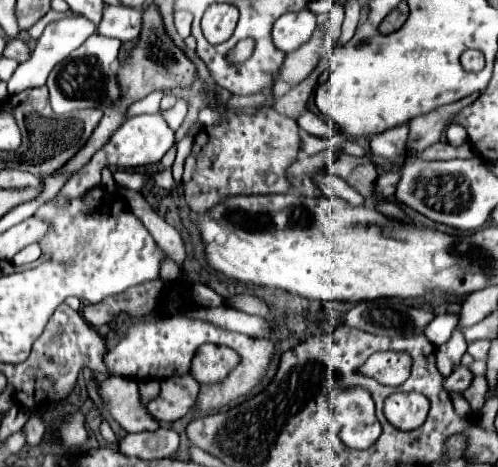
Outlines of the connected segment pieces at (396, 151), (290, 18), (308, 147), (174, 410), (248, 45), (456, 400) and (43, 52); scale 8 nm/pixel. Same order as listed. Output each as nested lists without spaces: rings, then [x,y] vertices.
[[[397,125],[395,129],[387,129],[387,133],[377,133],[375,137],[371,137],[371,153],[401,163],[401,153],[405,151],[407,133],[409,125]]]
[[[303,9],[297,13],[281,15],[273,25],[273,43],[285,53],[299,49],[317,27],[317,17],[311,11]]]
[[[303,135],[303,153],[307,153],[307,155],[315,155],[315,153],[319,153],[319,151],[325,151],[327,147],[333,147],[333,145],[339,145],[339,143],[343,143],[345,141],[345,137],[343,135],[339,135],[339,137],[333,137],[333,139],[315,139],[315,137],[311,137],[311,135]]]
[[[169,377],[161,381],[161,395],[149,403],[149,413],[163,423],[181,419],[199,395],[199,383],[193,377]]]
[[[251,39],[239,41],[239,45],[235,45],[235,49],[231,49],[231,51],[227,53],[227,61],[235,63],[235,65],[237,65],[237,63],[243,63],[247,57],[251,57],[253,47],[255,47],[255,41],[251,41]]]
[[[451,393],[451,401],[453,401],[455,411],[457,411],[461,417],[469,417],[469,413],[471,413],[469,403],[467,403],[463,397],[457,397],[457,395],[459,395],[459,393]]]
[[[67,17],[67,19],[61,19],[61,21],[51,23],[51,25],[43,31],[41,39],[37,41],[37,45],[35,45],[29,61],[21,63],[21,65],[15,69],[15,73],[11,75],[11,79],[7,81],[7,91],[9,91],[9,95],[15,95],[15,93],[19,93],[19,91],[23,91],[23,89],[31,89],[31,87],[41,87],[41,85],[45,85],[47,75],[51,73],[51,69],[53,69],[59,61],[63,61],[71,51],[75,51],[75,49],[77,49],[89,35],[93,35],[93,33],[95,33],[95,25],[93,25],[87,17]]]

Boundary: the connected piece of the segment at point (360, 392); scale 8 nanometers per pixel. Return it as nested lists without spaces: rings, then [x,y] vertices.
[[[367,387],[339,389],[335,415],[341,425],[341,439],[347,447],[367,449],[381,435],[381,423],[375,415],[375,401]]]

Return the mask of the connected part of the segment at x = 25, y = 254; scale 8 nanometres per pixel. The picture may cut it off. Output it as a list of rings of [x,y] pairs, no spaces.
[[[31,243],[29,247],[25,247],[25,249],[21,249],[15,257],[13,257],[13,263],[15,265],[29,265],[29,263],[33,263],[33,261],[37,261],[41,257],[41,247],[37,245],[37,243]]]

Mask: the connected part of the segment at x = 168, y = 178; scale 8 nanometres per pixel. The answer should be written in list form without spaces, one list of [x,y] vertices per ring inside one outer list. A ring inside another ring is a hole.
[[[168,168],[164,170],[163,172],[157,173],[153,175],[153,183],[154,186],[158,186],[167,192],[172,192],[174,189],[176,189],[177,184],[172,176],[172,168]]]

